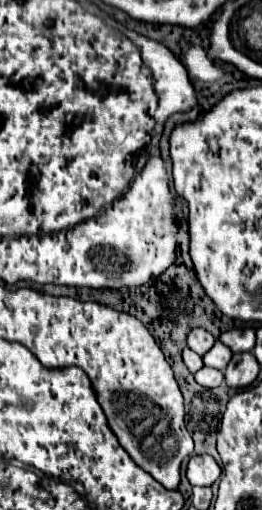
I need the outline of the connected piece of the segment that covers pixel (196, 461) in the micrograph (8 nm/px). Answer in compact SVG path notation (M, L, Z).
M195 455L187 465L187 479L191 485L213 485L221 475L221 467L211 455Z

